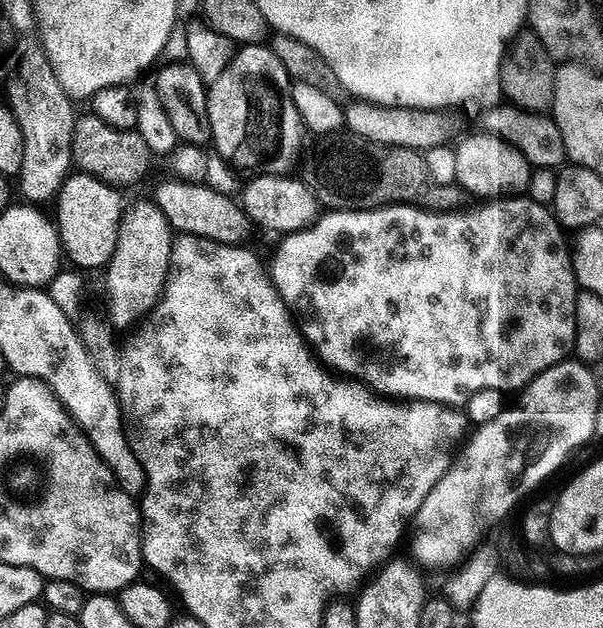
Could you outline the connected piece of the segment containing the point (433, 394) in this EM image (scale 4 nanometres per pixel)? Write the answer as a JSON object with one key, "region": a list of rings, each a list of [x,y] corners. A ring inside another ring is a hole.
{"region":[[[503,196],[497,200],[483,201],[475,210],[470,209],[449,210],[441,214],[435,210],[422,210],[418,206],[395,204],[378,206],[375,210],[330,210],[323,213],[313,226],[287,234],[279,241],[283,242],[275,248],[274,259],[268,262],[270,278],[286,305],[296,315],[303,335],[316,347],[317,357],[327,367],[395,400],[441,402],[443,406],[458,408],[470,394],[484,388],[503,392],[521,391],[537,374],[571,357],[580,287],[572,268],[571,247],[558,219],[547,207],[532,201],[529,196]]]}

